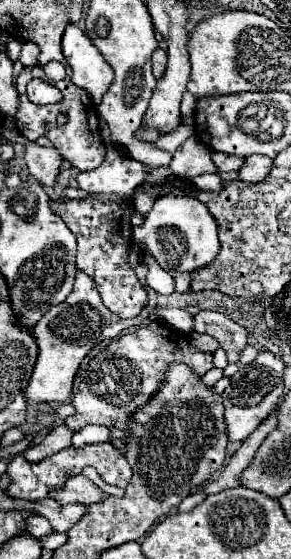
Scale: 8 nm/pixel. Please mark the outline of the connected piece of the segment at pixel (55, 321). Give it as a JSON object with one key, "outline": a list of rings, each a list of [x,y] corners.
{"outline":[[[130,247],[130,251],[136,251],[136,277],[144,283],[146,291],[148,291],[148,299],[150,303],[144,307],[144,311],[136,317],[136,319],[120,319],[118,315],[114,315],[100,299],[98,289],[94,287],[94,281],[88,279],[86,273],[78,271],[76,281],[74,281],[74,291],[68,295],[68,299],[56,307],[52,307],[34,327],[34,337],[38,339],[38,359],[36,359],[36,367],[32,373],[32,379],[28,383],[26,389],[26,399],[30,403],[68,403],[72,399],[72,383],[76,377],[76,371],[82,363],[82,359],[86,357],[86,353],[102,343],[102,341],[110,341],[114,337],[118,337],[126,327],[132,325],[140,325],[154,309],[156,309],[156,291],[150,289],[146,285],[146,273],[148,273],[148,265],[140,261],[140,247]]]}

